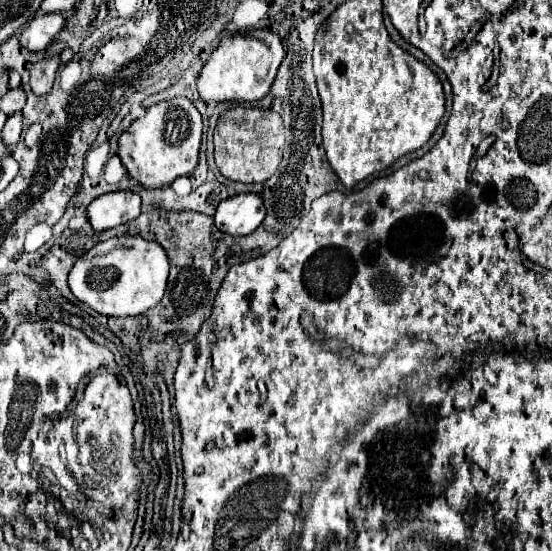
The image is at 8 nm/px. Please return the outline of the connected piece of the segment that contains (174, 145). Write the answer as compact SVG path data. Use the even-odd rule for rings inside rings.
M177 96L173 100L157 102L145 110L143 118L131 122L131 126L119 136L117 156L127 172L145 188L169 186L179 176L189 176L197 166L199 146L203 136L203 118L189 98ZM167 124L167 140L165 140Z

